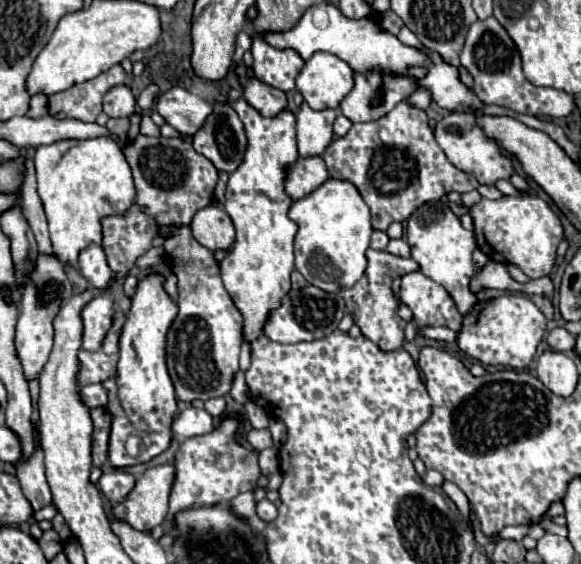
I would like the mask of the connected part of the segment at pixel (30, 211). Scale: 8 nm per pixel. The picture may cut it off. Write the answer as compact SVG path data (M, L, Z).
M27 158L27 174L25 174L25 182L23 182L23 190L21 190L21 200L23 200L23 214L29 220L29 226L33 228L33 234L37 238L39 250L43 250L43 254L51 254L53 256L53 248L51 248L51 240L49 240L49 230L47 230L47 220L45 220L45 212L43 212L43 204L39 200L37 194L37 180L35 180L35 168L33 168L33 160Z

